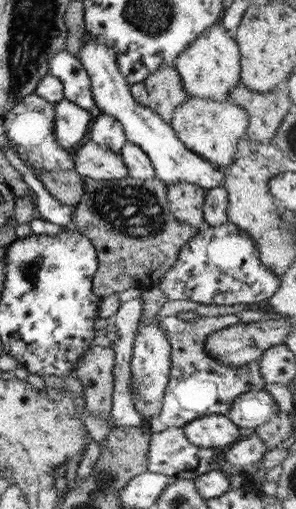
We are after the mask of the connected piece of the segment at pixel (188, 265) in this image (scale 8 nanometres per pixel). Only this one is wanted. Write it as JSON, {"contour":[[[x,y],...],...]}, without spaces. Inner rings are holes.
{"contour":[[[230,222],[219,227],[205,226],[182,246],[174,266],[162,276],[159,288],[169,300],[188,300],[218,305],[236,305],[236,303],[255,304],[272,297],[279,288],[280,280],[276,274],[262,266],[256,243],[248,233],[238,229]]]}

